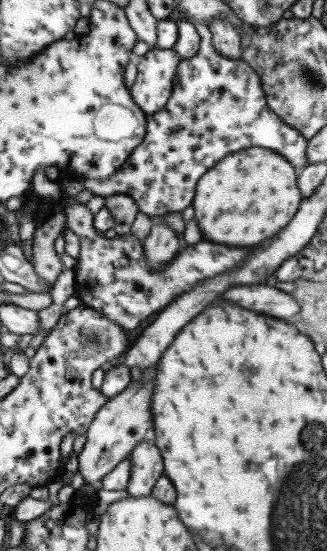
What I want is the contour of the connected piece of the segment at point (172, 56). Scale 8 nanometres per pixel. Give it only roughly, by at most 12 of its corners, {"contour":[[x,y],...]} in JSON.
{"contour":[[174,48],[135,59],[130,91],[149,115],[169,104],[182,60]]}

